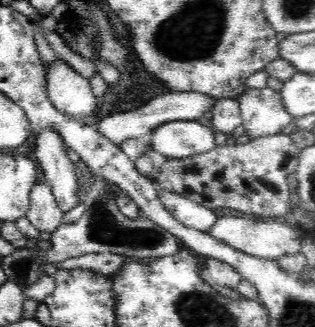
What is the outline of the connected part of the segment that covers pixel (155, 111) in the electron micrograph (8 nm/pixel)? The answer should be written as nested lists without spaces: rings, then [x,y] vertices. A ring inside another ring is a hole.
[[[173,92],[166,95],[160,95],[152,101],[148,101],[146,105],[134,109],[134,111],[126,111],[126,113],[115,113],[109,115],[106,119],[101,119],[96,123],[98,131],[102,132],[112,143],[120,147],[120,143],[130,137],[140,139],[150,137],[150,134],[156,127],[166,123],[167,121],[176,120],[197,120],[207,111],[212,111],[216,97],[210,94],[204,95],[200,93],[190,92]]]

